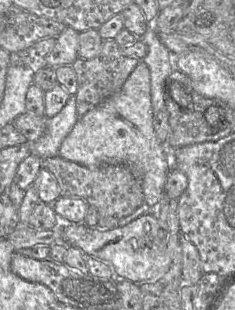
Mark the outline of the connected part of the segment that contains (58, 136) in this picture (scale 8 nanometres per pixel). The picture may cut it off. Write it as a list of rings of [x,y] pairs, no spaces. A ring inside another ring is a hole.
[[[70,96],[63,109],[54,117],[46,120],[46,128],[42,136],[31,144],[31,154],[37,155],[42,160],[57,157],[60,145],[77,123],[76,102]]]

